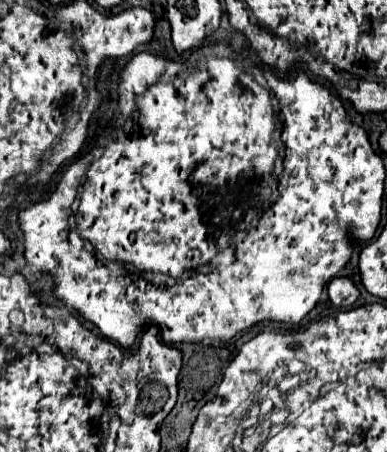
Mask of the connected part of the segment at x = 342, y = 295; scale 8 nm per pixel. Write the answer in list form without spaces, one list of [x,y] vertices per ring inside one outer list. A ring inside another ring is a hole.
[[[335,277],[329,283],[327,291],[329,291],[331,303],[337,307],[351,307],[359,297],[359,291],[349,277]]]

